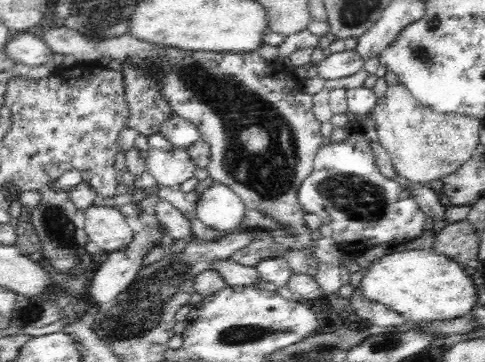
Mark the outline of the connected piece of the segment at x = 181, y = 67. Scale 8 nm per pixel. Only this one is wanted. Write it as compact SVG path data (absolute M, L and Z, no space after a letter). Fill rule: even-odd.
M50 25L49 29L46 29L42 33L41 40L45 43L51 53L60 53L60 55L72 54L76 58L78 63L85 62L96 62L98 59L102 61L107 61L111 59L118 59L121 63L124 63L128 58L134 64L150 64L158 74L160 74L160 86L164 90L164 98L170 102L170 106L174 110L175 115L186 119L193 123L193 125L201 132L202 140L208 143L211 148L211 163L207 168L208 175L212 177L212 180L218 184L222 184L230 190L234 191L240 197L240 200L245 204L246 209L255 209L267 217L271 217L275 221L278 221L280 225L280 230L283 235L291 235L298 241L305 249L310 251L318 266L318 273L316 273L315 280L320 287L323 295L338 295L340 293L340 287L344 285L340 280L340 258L343 253L340 251L338 243L333 238L333 236L323 236L319 239L312 239L310 236L310 230L306 227L306 222L303 219L304 213L302 211L302 206L298 203L298 189L300 185L304 182L304 179L310 175L313 171L313 165L315 161L315 156L318 151L324 146L324 139L321 133L321 122L318 121L314 112L312 111L312 95L305 94L302 92L304 89L304 80L302 80L296 72L293 71L291 67L284 66L278 60L274 60L272 63L264 61L257 51L252 51L252 53L242 53L242 55L235 55L235 53L212 53L208 51L185 51L184 49L165 47L158 44L153 44L148 41L142 41L130 34L122 35L122 37L112 37L112 39L106 39L106 41L92 41L87 39L85 35L81 35L76 31L68 29L66 26Z

